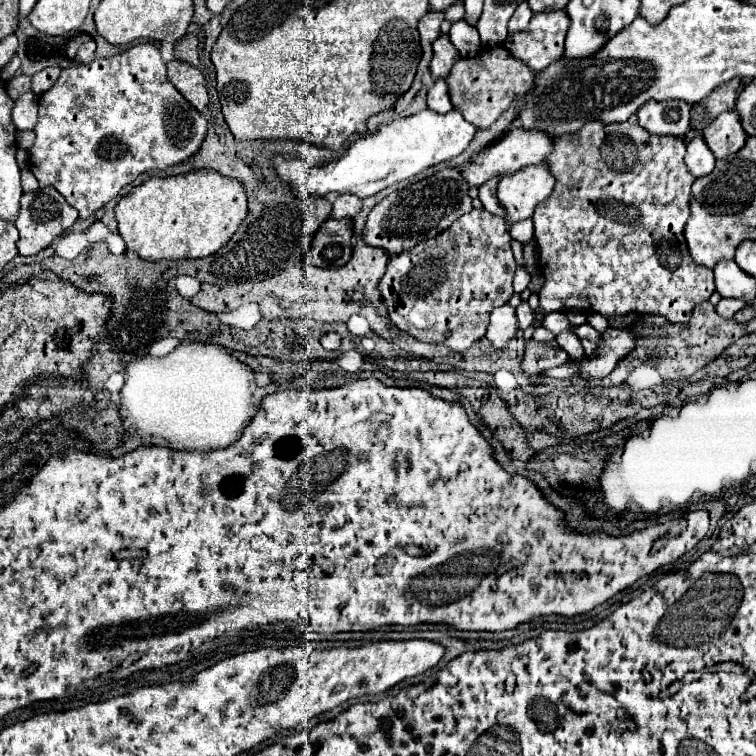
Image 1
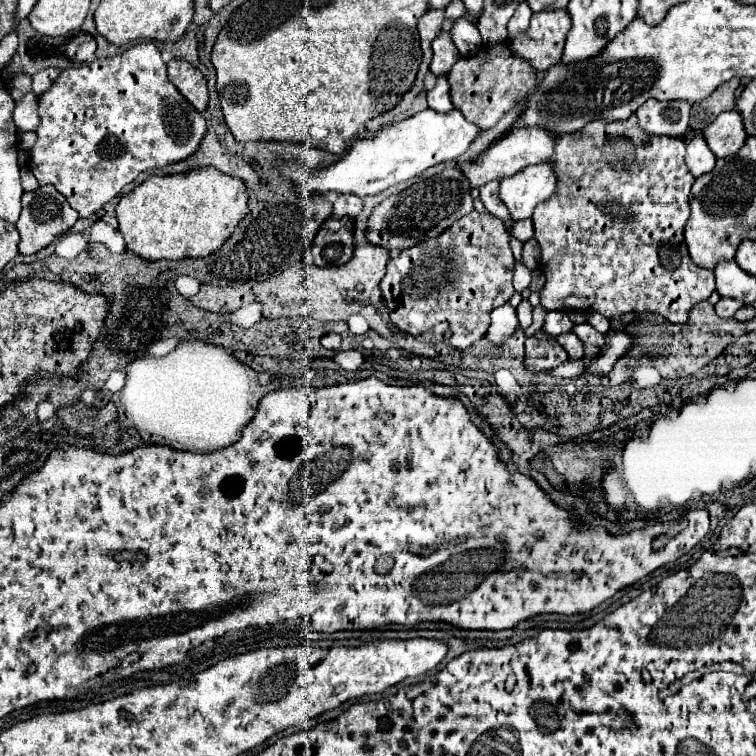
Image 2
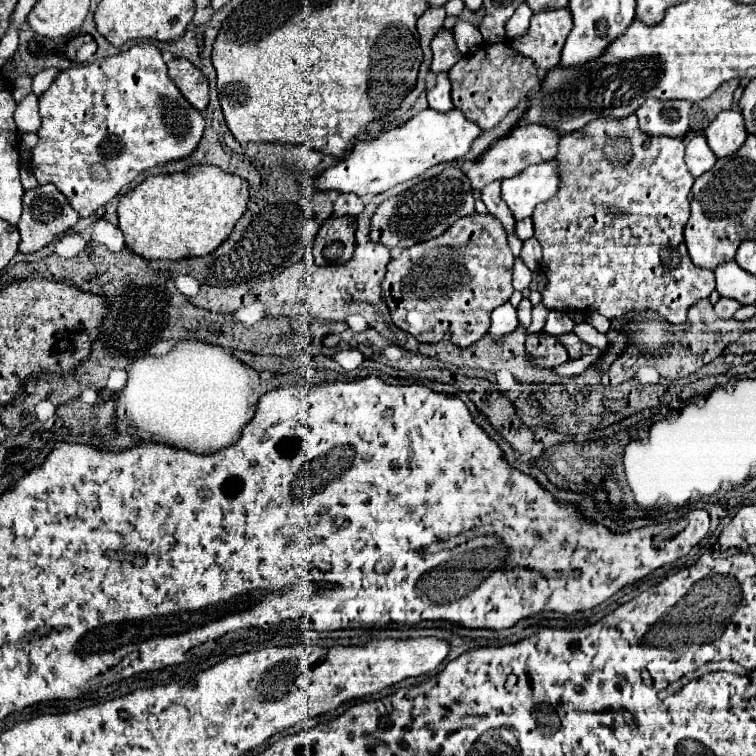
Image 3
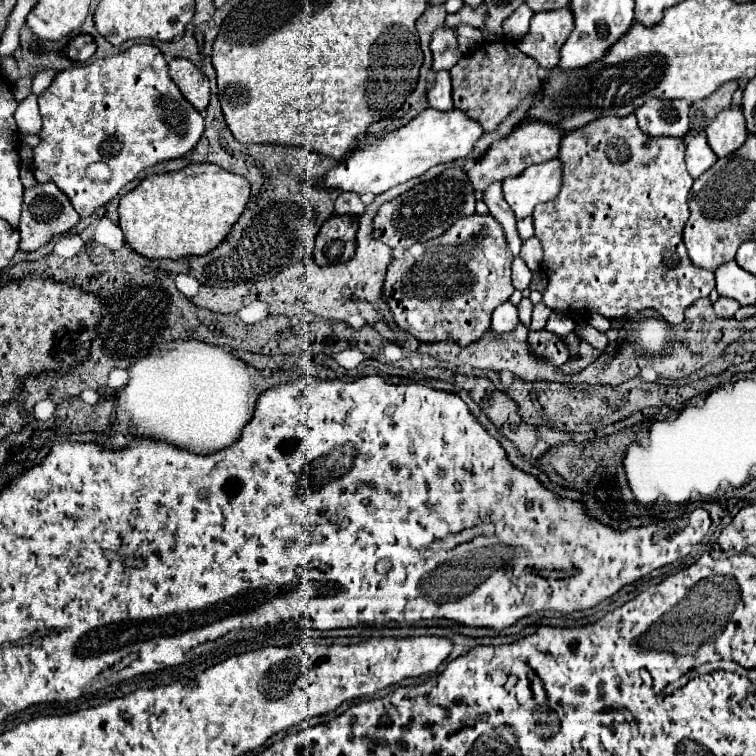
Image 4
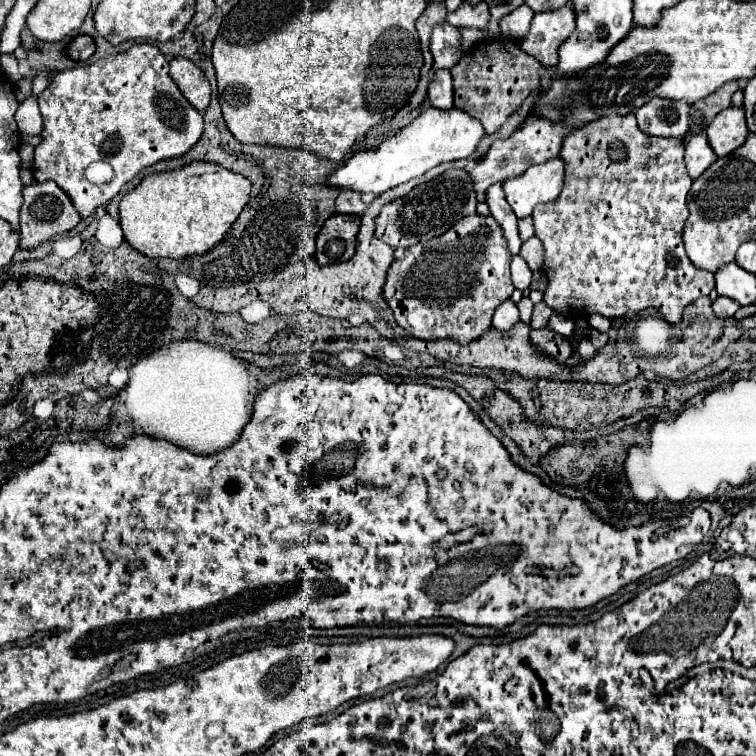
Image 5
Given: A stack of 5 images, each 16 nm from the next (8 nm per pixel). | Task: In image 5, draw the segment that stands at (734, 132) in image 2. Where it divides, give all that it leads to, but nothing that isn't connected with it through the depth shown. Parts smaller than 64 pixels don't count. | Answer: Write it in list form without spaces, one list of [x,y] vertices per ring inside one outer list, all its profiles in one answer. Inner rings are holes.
[[[726,108],[720,112],[712,124],[706,128],[708,144],[716,152],[716,156],[728,156],[736,148],[740,148],[748,136],[746,118],[742,108]]]

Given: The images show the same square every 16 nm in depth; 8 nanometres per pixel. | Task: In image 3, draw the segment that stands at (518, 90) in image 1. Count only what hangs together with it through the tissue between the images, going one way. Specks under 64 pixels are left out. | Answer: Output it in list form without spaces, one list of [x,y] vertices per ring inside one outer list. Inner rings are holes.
[[[508,40],[500,44],[482,44],[476,54],[460,58],[458,64],[448,72],[452,84],[454,108],[462,110],[468,120],[480,124],[482,130],[494,128],[530,90],[536,90],[538,70],[532,60],[524,60],[512,52]]]

